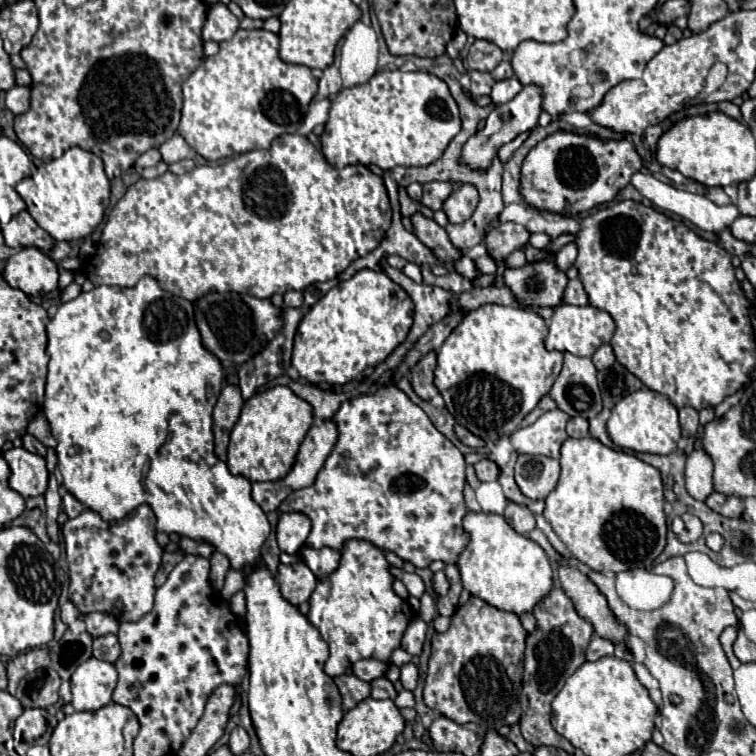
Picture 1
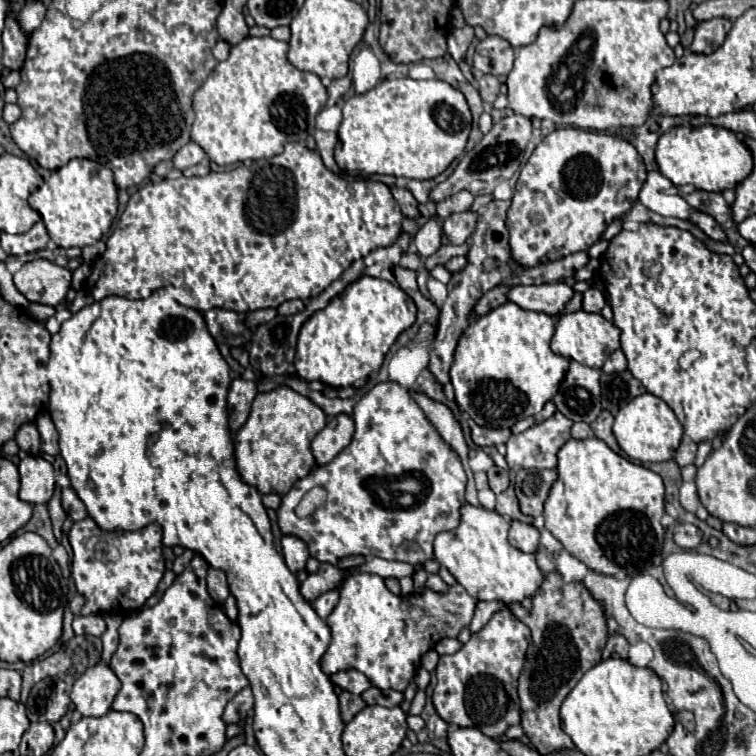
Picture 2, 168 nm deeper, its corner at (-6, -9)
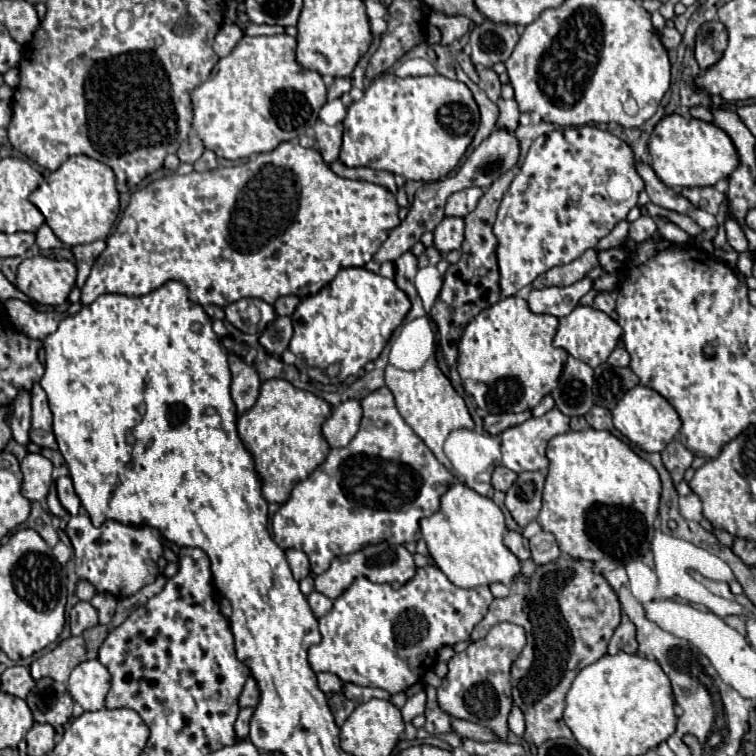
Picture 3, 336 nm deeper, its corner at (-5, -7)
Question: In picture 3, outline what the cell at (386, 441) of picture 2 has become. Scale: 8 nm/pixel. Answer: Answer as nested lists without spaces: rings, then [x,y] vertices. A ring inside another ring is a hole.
[[[387,386],[361,398],[361,406],[363,418],[355,438],[345,448],[333,448],[325,462],[291,490],[289,500],[275,512],[271,522],[275,542],[283,550],[303,550],[311,560],[313,574],[325,572],[337,556],[351,554],[367,544],[377,544],[383,540],[391,544],[421,540],[419,522],[441,508],[441,496],[455,484],[453,474],[433,456],[425,442],[403,420]]]

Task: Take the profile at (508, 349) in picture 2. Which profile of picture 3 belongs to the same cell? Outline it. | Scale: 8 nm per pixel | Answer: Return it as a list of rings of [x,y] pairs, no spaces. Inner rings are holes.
[[[509,296],[499,300],[495,306],[485,308],[479,316],[475,316],[463,332],[459,342],[459,358],[457,372],[461,376],[461,384],[469,396],[475,398],[479,414],[503,414],[503,412],[525,412],[533,410],[543,396],[547,396],[559,380],[559,374],[565,366],[567,352],[555,348],[553,336],[557,330],[557,318],[549,314],[533,314],[527,302],[519,296]]]

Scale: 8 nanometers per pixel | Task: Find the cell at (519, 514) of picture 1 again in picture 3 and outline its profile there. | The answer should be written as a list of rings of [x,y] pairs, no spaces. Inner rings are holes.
[[[509,530],[507,534],[505,534],[505,546],[521,560],[521,562],[525,562],[525,560],[529,560],[531,558],[531,552],[529,552],[529,540],[523,536],[523,534],[519,534],[519,532],[515,532],[515,530]]]

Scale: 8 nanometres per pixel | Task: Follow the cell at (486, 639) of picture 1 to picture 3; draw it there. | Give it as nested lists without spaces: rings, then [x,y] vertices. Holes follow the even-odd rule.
[[[495,624],[485,638],[469,644],[467,650],[449,660],[449,672],[437,688],[439,706],[453,718],[469,720],[491,728],[499,738],[507,738],[507,716],[511,712],[511,664],[525,646],[525,630],[517,624]]]

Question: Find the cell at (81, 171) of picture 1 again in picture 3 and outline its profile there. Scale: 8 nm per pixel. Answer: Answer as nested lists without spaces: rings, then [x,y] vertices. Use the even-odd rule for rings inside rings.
[[[71,156],[59,170],[49,174],[29,200],[39,208],[53,234],[69,248],[105,240],[119,210],[119,192],[113,170],[89,156]]]

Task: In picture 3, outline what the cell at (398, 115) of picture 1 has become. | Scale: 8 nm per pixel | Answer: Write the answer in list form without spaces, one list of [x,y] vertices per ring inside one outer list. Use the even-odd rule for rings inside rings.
[[[383,74],[373,80],[371,88],[363,94],[361,100],[353,102],[347,108],[343,120],[343,146],[339,160],[349,166],[367,166],[373,170],[387,170],[391,174],[401,174],[407,180],[435,182],[447,176],[465,154],[467,146],[473,140],[473,134],[479,126],[479,110],[473,100],[471,90],[457,80],[445,76],[419,76],[419,78],[399,78],[395,74]]]

